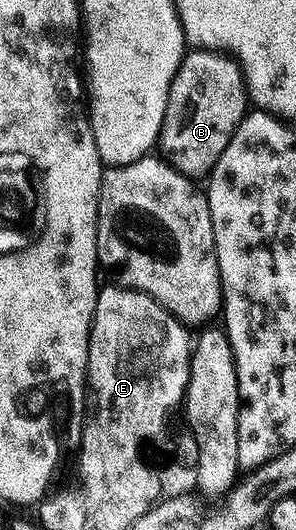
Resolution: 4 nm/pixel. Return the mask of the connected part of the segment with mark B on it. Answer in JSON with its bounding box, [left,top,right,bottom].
[158,50,249,173]

